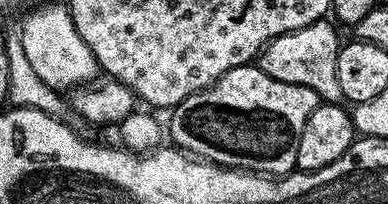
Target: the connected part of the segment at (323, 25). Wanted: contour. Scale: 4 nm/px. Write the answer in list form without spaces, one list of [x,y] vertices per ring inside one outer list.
[[[330,20],[314,21],[311,25],[301,27],[297,31],[289,31],[263,46],[257,64],[265,75],[273,79],[281,79],[281,83],[297,83],[301,87],[309,87],[317,91],[324,102],[339,103],[344,100],[341,87],[337,83],[337,67],[335,54],[340,48],[339,33]]]

